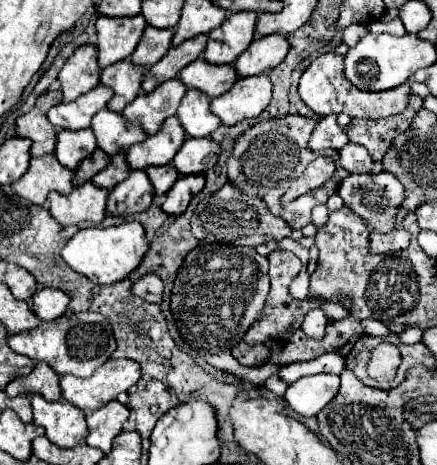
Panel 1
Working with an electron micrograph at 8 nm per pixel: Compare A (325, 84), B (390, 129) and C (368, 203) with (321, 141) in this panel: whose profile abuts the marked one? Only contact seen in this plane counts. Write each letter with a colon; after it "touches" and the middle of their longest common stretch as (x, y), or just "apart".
A: touches (329, 114)
B: touches (346, 134)
C: apart

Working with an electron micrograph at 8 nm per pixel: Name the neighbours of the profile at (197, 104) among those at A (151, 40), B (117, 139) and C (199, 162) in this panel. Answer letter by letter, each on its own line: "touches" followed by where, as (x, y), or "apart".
A: apart
B: apart
C: touches (198, 137)

